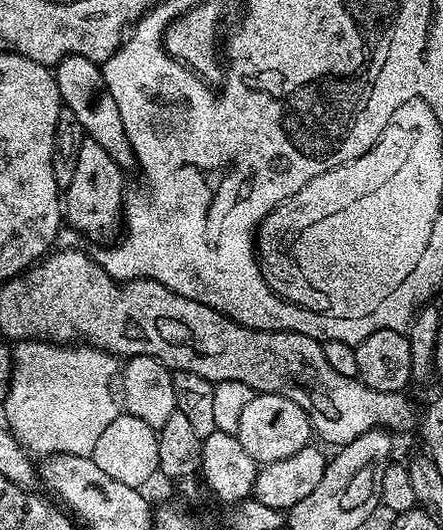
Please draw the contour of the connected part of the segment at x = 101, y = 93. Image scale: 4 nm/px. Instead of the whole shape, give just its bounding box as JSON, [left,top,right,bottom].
[53,55,133,166]

